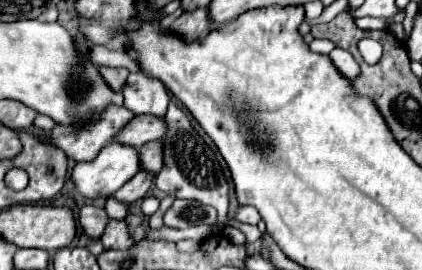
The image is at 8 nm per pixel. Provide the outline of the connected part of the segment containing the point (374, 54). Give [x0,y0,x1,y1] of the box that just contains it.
[358,38,383,65]

